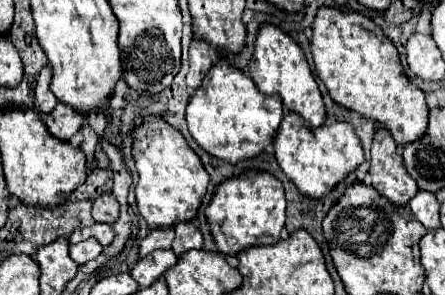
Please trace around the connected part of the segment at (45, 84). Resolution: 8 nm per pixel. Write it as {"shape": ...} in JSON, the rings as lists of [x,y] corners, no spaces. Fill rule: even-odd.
{"shape":[[[44,67],[40,77],[38,77],[38,83],[36,83],[36,109],[42,115],[48,115],[56,107],[56,103],[58,103],[54,93],[50,91],[50,81],[52,81],[50,67]]]}

